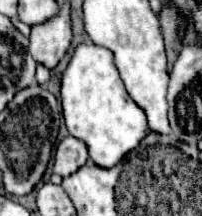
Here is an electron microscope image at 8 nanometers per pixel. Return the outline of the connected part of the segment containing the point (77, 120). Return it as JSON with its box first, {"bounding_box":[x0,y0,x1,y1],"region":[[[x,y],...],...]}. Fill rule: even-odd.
{"bounding_box":[61,42,149,168],"region":[[[93,42],[77,46],[61,78],[61,108],[69,134],[85,142],[89,158],[101,168],[113,168],[149,134],[145,112],[129,98],[107,48]]]}

